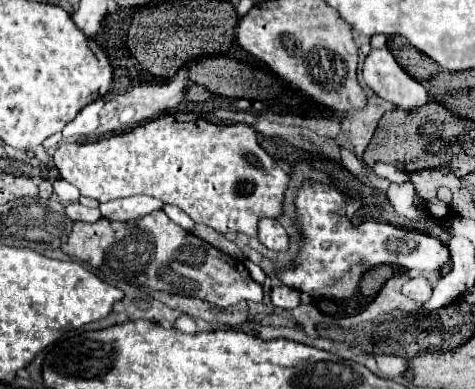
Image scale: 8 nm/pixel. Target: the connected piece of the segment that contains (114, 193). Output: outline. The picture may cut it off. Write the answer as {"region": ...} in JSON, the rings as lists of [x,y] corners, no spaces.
{"region":[[[173,112],[141,124],[129,132],[101,138],[95,142],[61,144],[53,154],[53,164],[61,178],[79,188],[81,196],[107,202],[113,198],[147,194],[165,204],[179,206],[199,224],[207,224],[221,234],[235,232],[257,236],[261,218],[279,218],[283,214],[283,196],[289,186],[289,176],[277,162],[257,146],[257,132],[249,124],[213,124],[191,112]]]}

